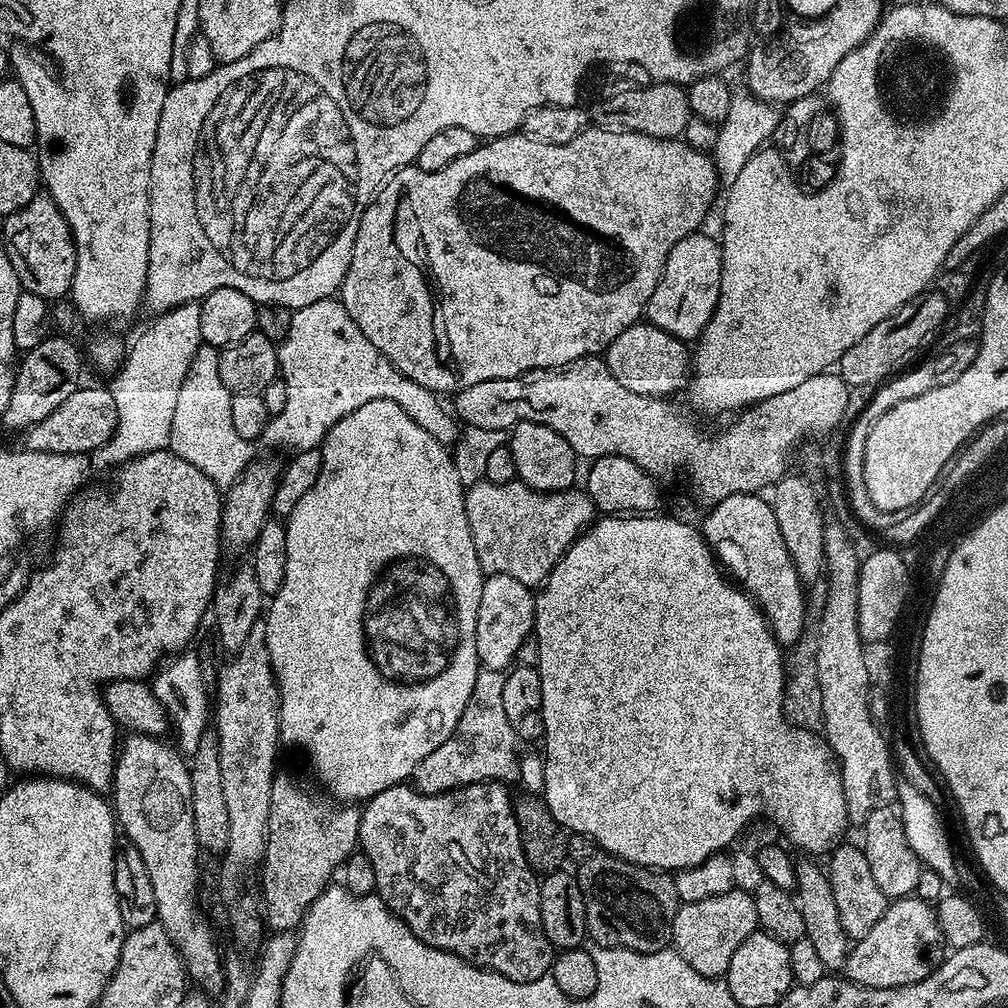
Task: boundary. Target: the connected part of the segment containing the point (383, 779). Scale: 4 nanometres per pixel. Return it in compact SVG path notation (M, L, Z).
M375 400L366 402L366 406L358 406L358 410L346 414L346 418L339 420L324 435L319 449L322 454L322 470L318 474L318 482L314 482L314 486L306 490L302 502L298 502L298 506L294 506L292 513L286 517L286 578L282 578L282 586L276 591L275 596L271 597L266 608L266 619L264 620L266 646L272 659L272 667L276 669L276 682L280 685L281 741L285 745L288 743L292 748L301 748L308 755L308 760L312 763L317 778L328 787L329 797L340 802L367 802L390 786L405 783L418 766L418 762L422 762L426 754L434 754L434 750L438 750L438 746L442 746L442 742L446 742L446 738L450 738L450 734L458 726L458 718L462 718L462 710L466 710L466 702L470 702L476 675L482 667L478 650L475 649L475 626L486 573L480 568L478 554L474 550L474 538L470 534L470 522L466 518L466 506L464 505L466 488L459 482L458 473L452 461L452 452L442 442L438 442L438 438L426 434L426 430L422 430L422 426L418 426L418 422L414 422L414 418L410 418L410 414L402 410L402 406L398 406L392 400Z

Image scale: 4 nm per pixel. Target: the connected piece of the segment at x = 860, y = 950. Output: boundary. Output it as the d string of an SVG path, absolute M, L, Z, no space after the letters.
M896 898L889 903L882 918L878 918L878 922L870 930L870 934L866 934L866 938L855 941L854 946L849 947L842 972L847 979L862 986L901 988L907 984L922 982L930 973L940 967L945 956L946 941L940 929L940 921L936 919L935 907L924 900Z

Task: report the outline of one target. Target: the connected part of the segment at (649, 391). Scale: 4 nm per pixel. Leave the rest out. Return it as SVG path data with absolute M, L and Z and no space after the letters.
M637 322L631 324L622 334L618 334L608 343L606 349L606 363L610 374L626 386L626 390L634 390L634 394L642 394L653 398L671 397L671 392L676 392L685 387L690 378L690 352L686 349L685 341L678 339L677 336L671 336L666 330L647 322Z

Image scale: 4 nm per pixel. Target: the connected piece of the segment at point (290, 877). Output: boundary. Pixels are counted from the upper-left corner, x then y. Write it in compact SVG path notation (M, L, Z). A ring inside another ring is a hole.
M277 774L272 778L272 789L270 790L270 810L268 811L268 831L266 833L266 839L264 841L264 854L262 857L262 863L258 868L258 876L260 872L260 892L258 891L259 899L262 901L262 916L266 921L269 929L276 932L286 932L295 929L297 925L304 919L304 913L314 901L320 897L320 893L325 888L329 887L331 878L333 879L334 873L339 869L339 866L347 856L351 856L353 852L357 851L358 841L360 839L360 813L361 809L356 806L341 806L339 803L333 802L331 799L325 798L323 795L311 796L306 789L300 784L295 784L288 776L283 774Z

